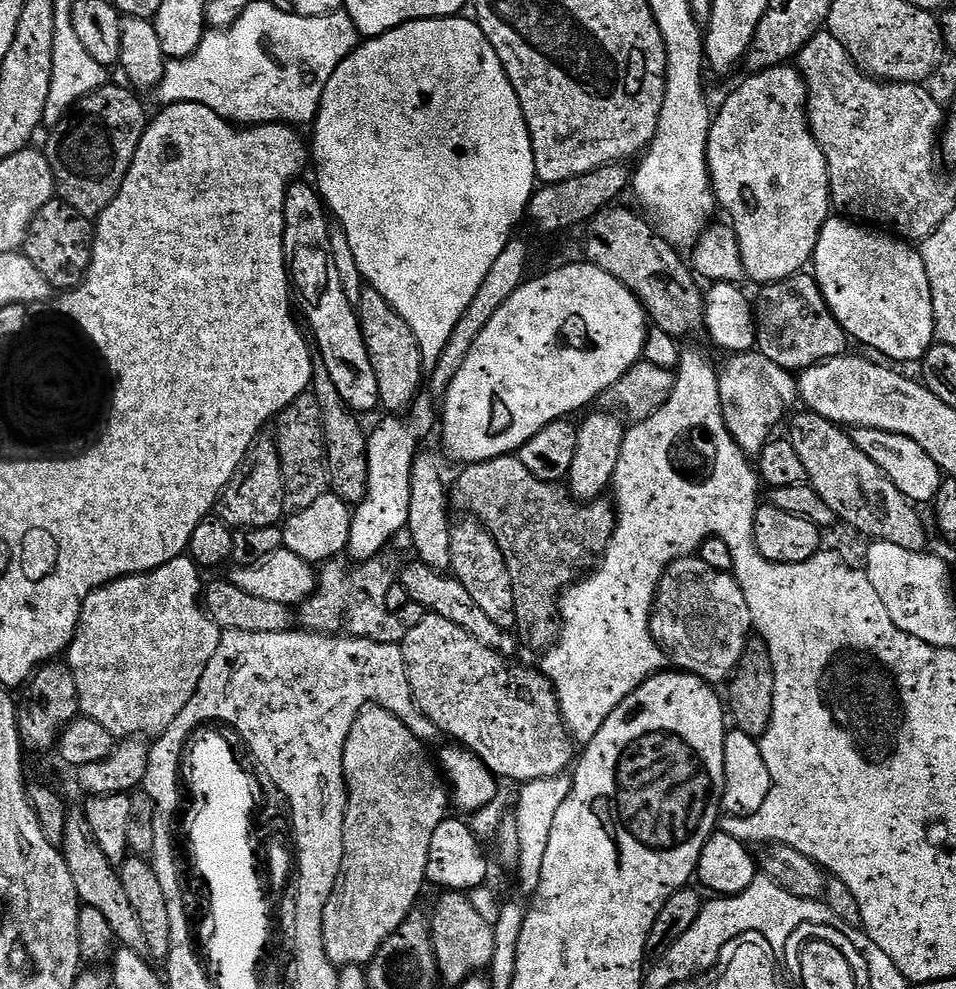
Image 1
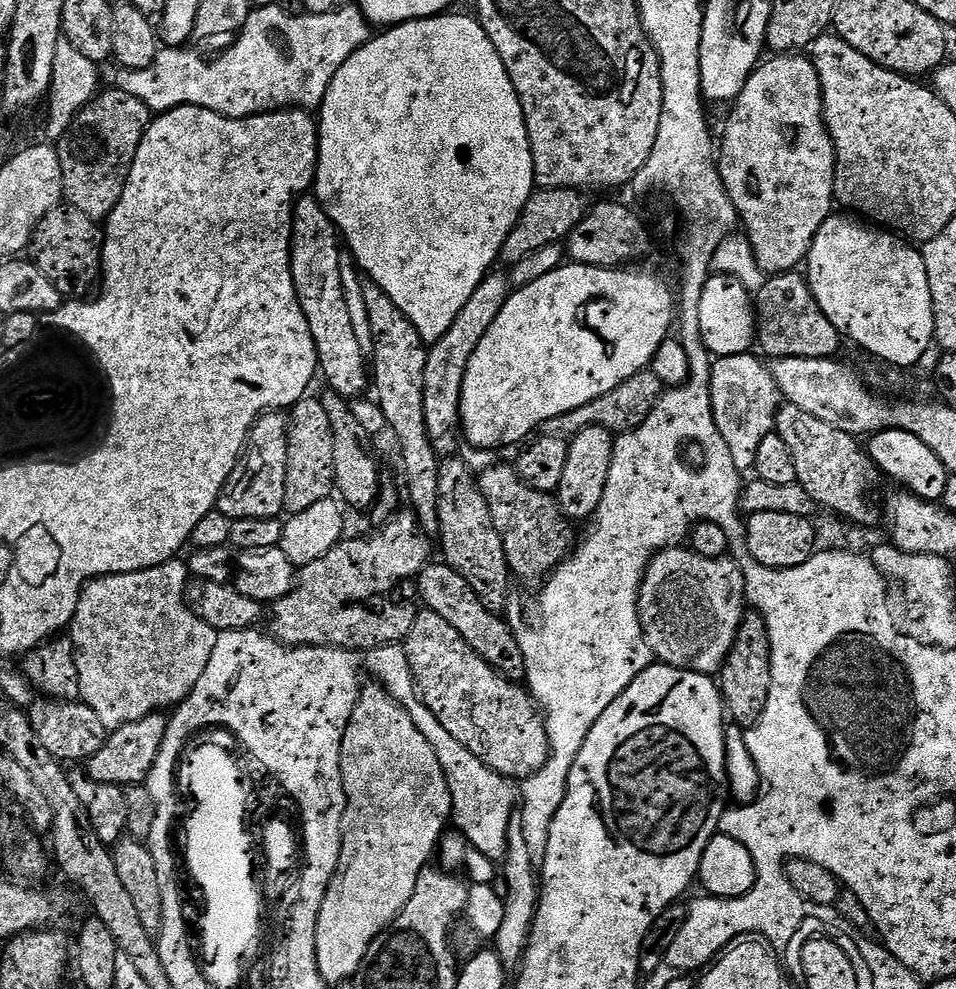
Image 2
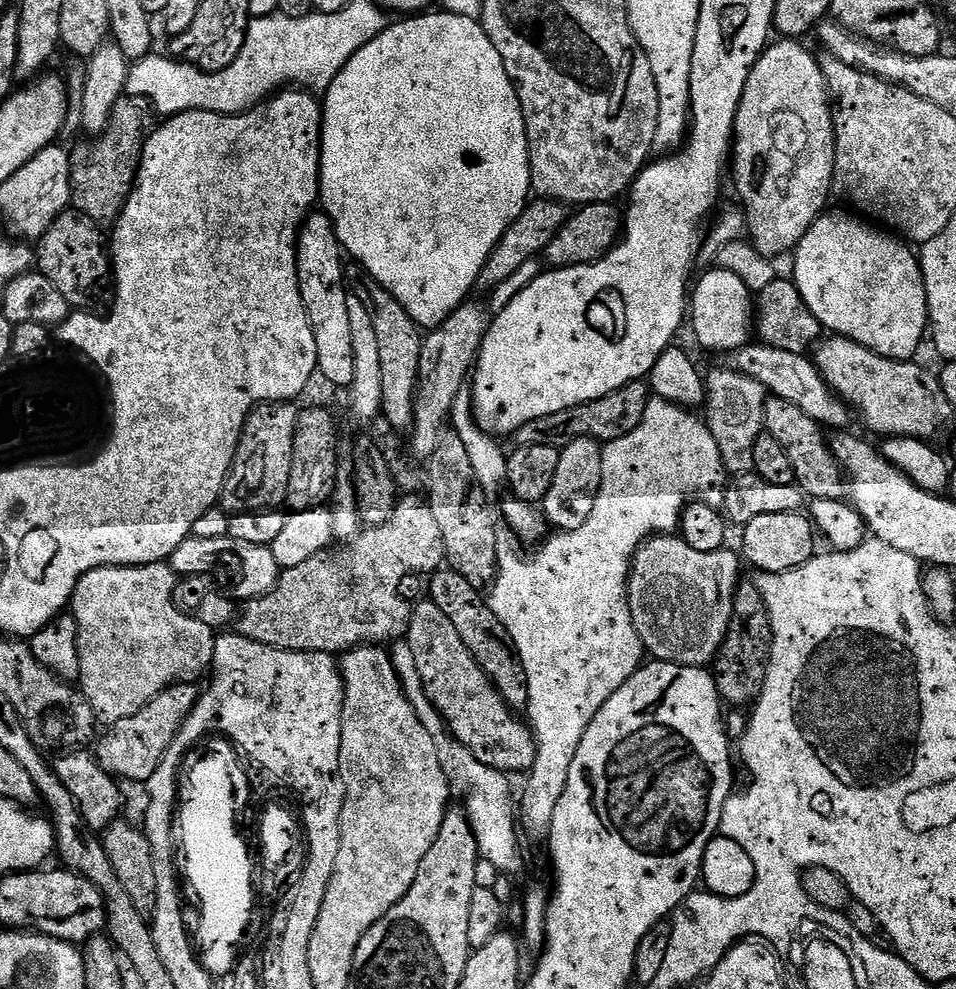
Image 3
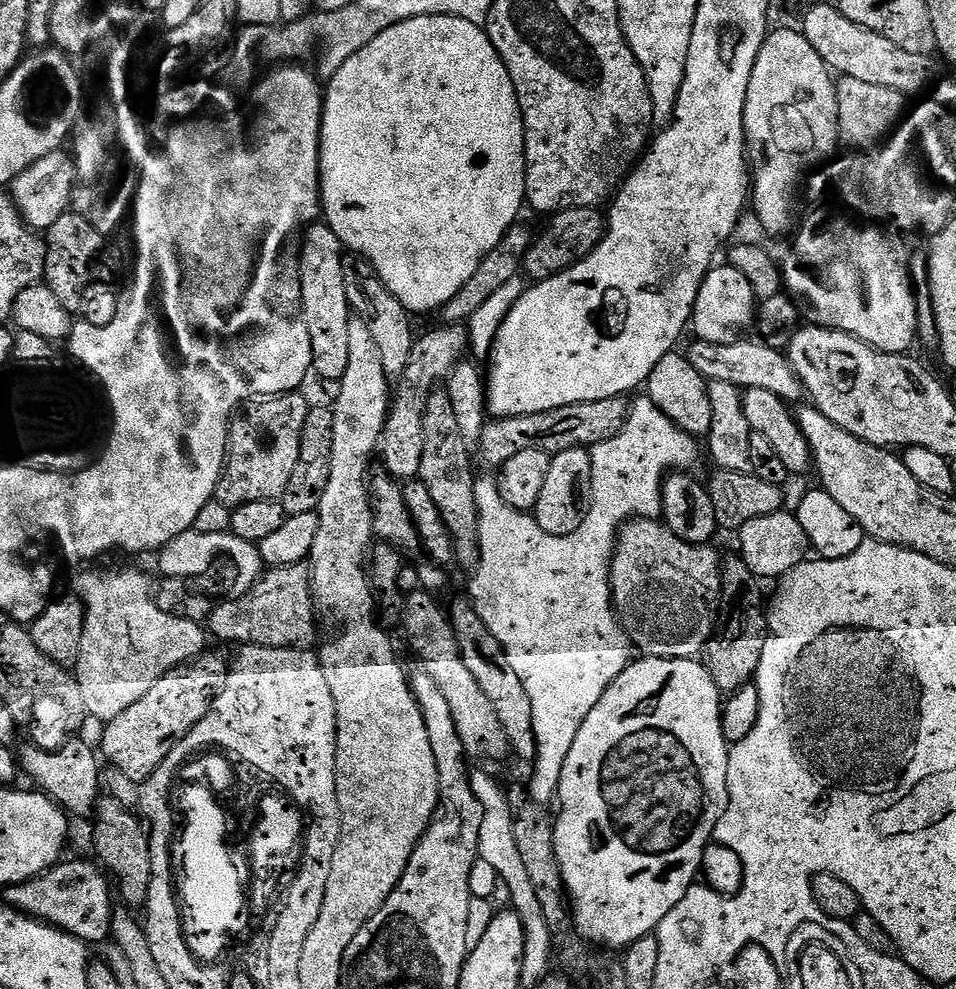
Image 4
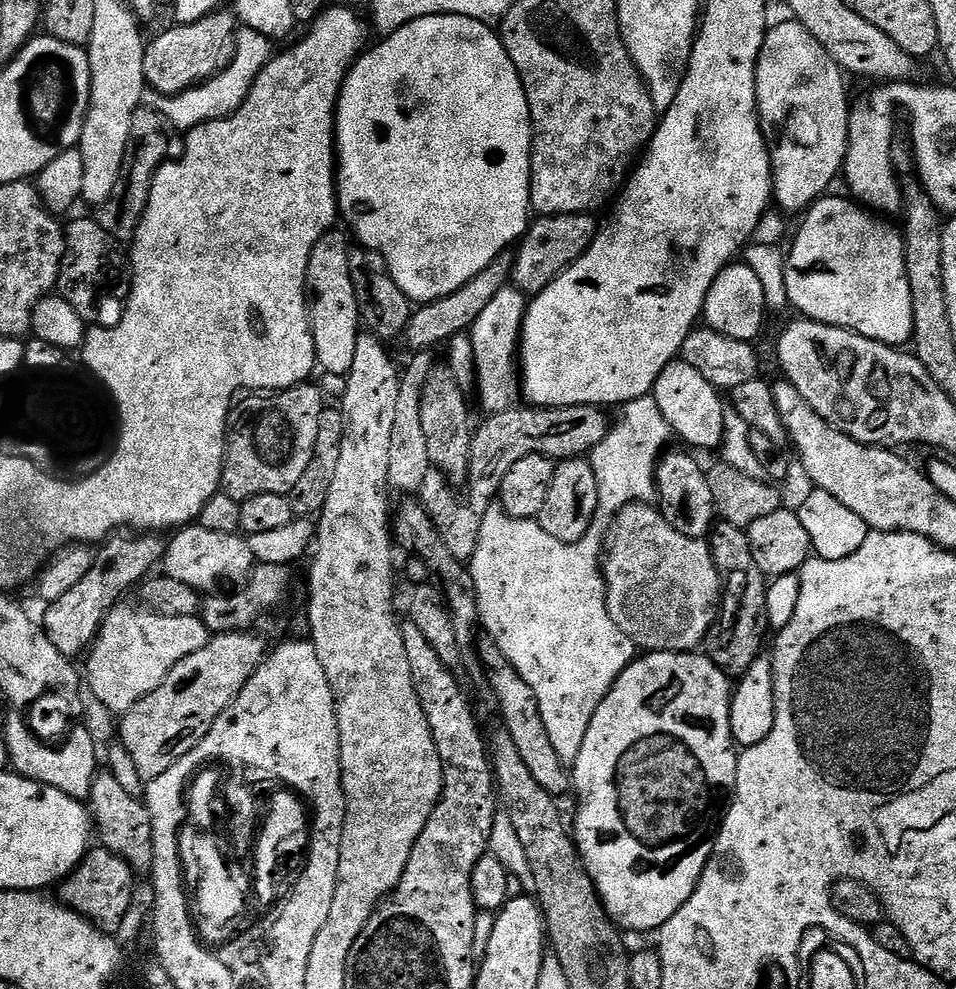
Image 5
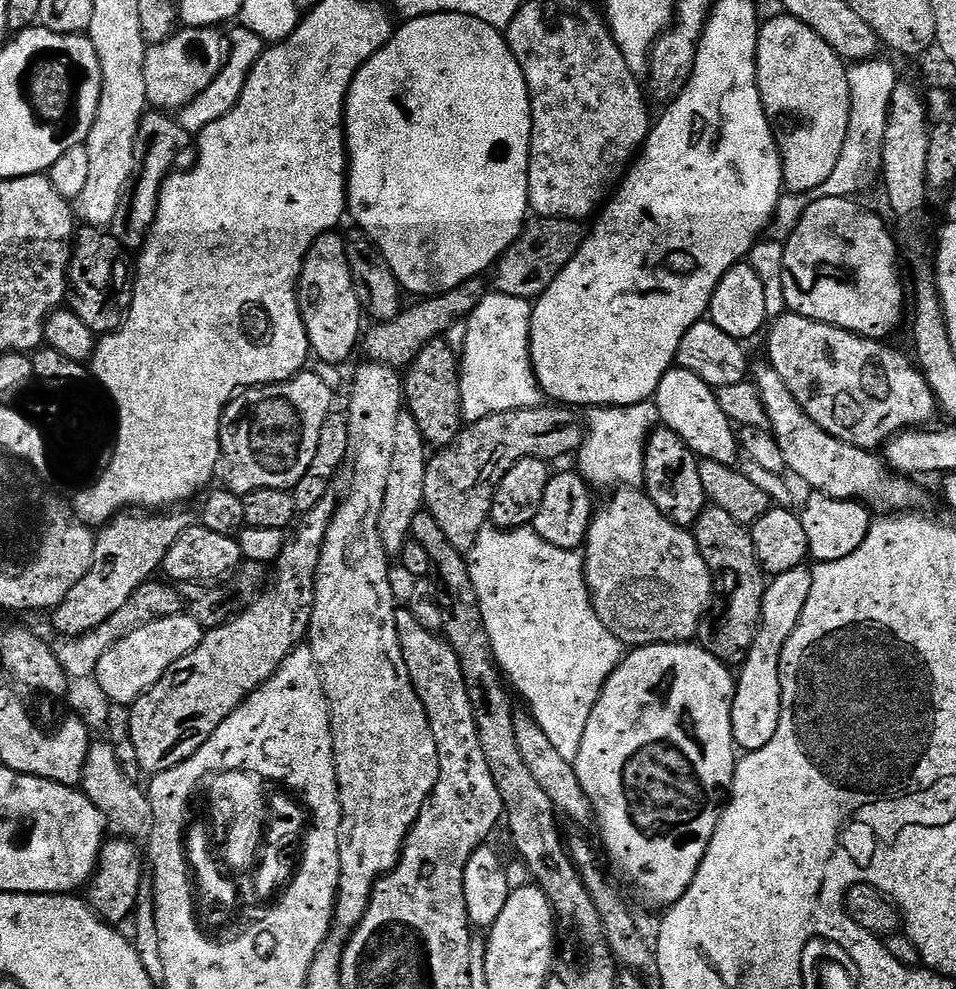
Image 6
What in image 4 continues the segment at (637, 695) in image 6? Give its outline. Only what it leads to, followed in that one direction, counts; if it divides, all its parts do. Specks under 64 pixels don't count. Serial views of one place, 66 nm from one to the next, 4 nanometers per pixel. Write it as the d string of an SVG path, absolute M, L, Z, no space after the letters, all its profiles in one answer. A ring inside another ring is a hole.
M644 656L633 659L628 668L606 690L606 694L590 710L586 722L560 775L558 805L560 817L555 817L557 852L562 866L564 886L570 901L570 920L584 940L592 944L605 944L608 948L627 949L638 938L651 936L656 927L664 921L666 914L686 898L686 894L697 883L703 866L703 854L713 843L716 827L722 814L728 809L728 753L730 745L724 736L724 717L722 715L722 693L714 682L707 667L699 659L667 660L657 656Z

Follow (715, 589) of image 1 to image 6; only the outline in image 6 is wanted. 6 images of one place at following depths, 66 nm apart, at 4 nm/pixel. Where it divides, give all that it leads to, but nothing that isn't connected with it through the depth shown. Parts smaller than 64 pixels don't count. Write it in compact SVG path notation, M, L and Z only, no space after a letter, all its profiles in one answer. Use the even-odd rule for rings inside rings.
M621 487L609 496L612 497L609 498L608 505L601 512L599 509L593 515L592 524L588 528L587 537L582 545L584 573L588 579L588 593L592 596L592 605L602 622L602 626L606 626L606 630L610 630L610 634L614 634L625 646L683 644L695 641L700 630L700 624L708 615L714 599L714 581L702 554L698 550L695 535L689 529L679 528L674 522L670 522L670 518L666 518L666 514L662 514L662 510L658 510L658 506L654 506L654 502L649 498L648 493L643 490Z

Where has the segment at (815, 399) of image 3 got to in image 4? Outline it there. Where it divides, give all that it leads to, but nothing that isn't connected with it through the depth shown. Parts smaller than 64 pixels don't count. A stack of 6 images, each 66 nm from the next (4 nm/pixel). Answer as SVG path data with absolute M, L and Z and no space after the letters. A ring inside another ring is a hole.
M741 338L733 344L715 344L705 340L696 340L693 348L686 352L688 361L702 374L704 379L711 382L732 383L738 389L770 390L770 394L778 394L786 402L793 402L799 396L805 395L804 385L801 384L798 374L792 369L792 363L787 355L779 348L771 348L766 343L757 342L755 339Z

